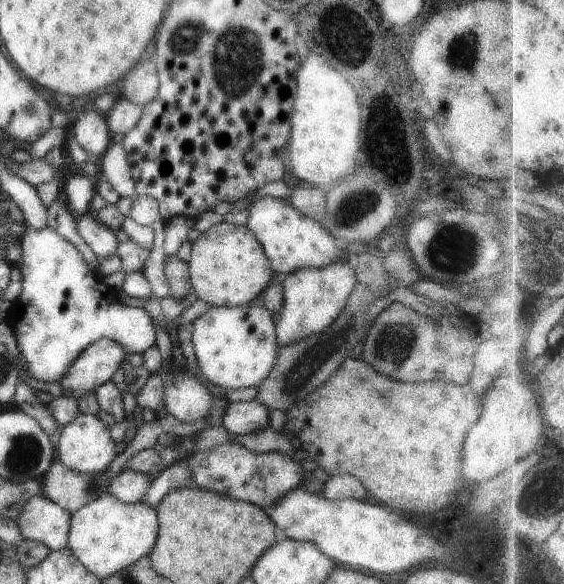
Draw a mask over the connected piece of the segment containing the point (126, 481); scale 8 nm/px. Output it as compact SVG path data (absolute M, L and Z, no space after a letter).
M124 469L108 486L107 493L117 497L125 504L135 504L143 501L143 497L151 484L149 480L149 474Z

